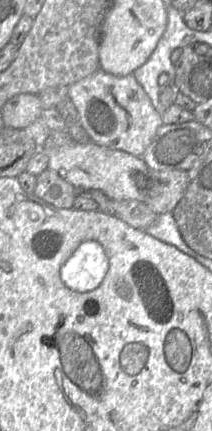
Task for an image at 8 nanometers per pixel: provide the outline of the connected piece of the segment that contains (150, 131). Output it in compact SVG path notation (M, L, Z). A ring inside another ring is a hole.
M99 68L71 84L68 94L91 141L106 148L140 157L158 128L163 125L161 113L153 106L150 97L133 74L116 76Z

